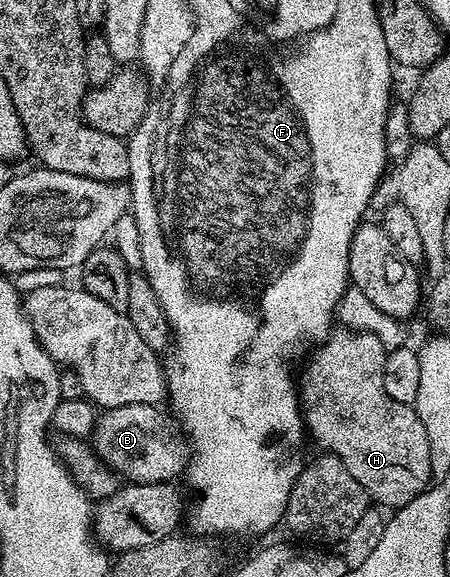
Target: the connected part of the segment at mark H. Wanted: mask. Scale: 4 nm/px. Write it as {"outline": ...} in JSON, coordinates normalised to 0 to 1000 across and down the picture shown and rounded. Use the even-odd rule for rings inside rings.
{"outline":[[[769,567],[747,568],[702,605],[709,607],[693,615],[691,633],[676,636],[673,660],[669,653],[660,674],[673,733],[689,763],[693,757],[716,783],[753,792],[767,815],[793,830],[836,877],[869,875],[867,880],[880,884],[927,865],[927,858],[949,849],[962,834],[953,802],[953,761],[944,756],[944,738],[936,735],[922,704],[882,698],[882,692],[864,692],[856,678],[847,650],[862,605],[849,600],[836,581],[791,575]]]}

